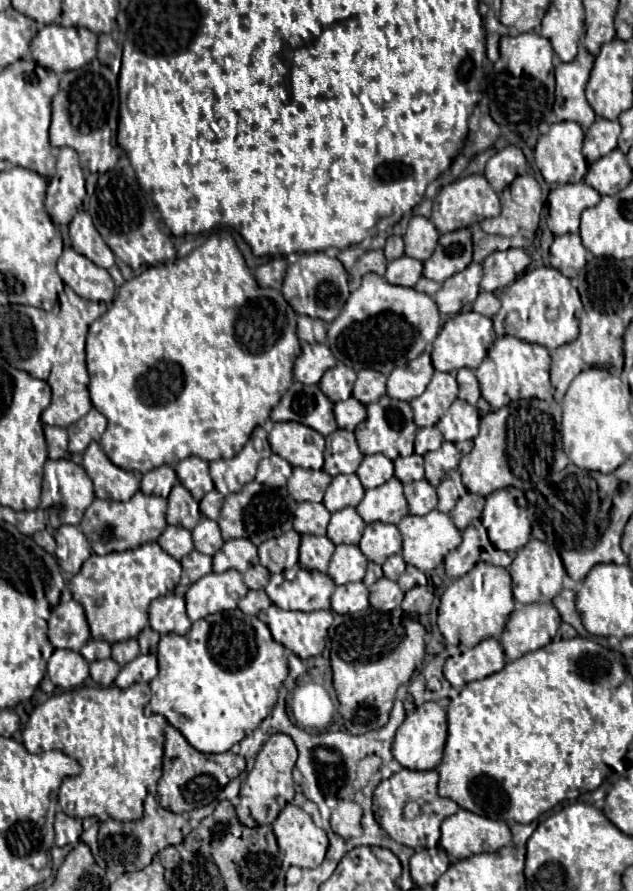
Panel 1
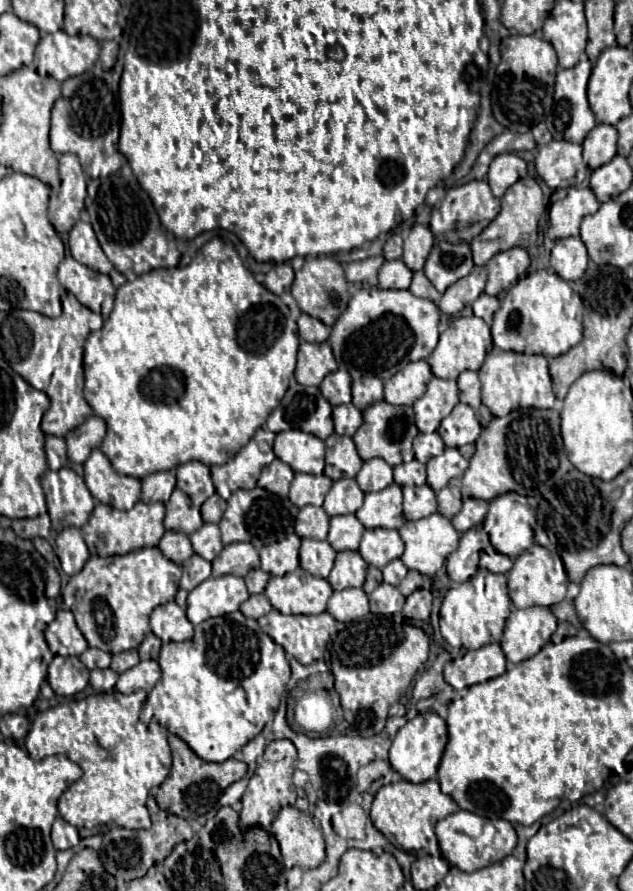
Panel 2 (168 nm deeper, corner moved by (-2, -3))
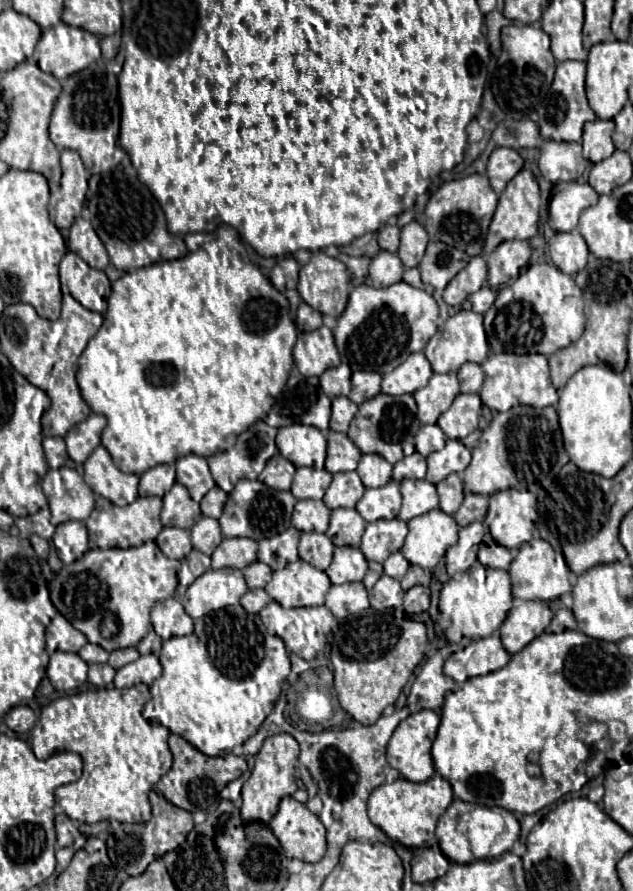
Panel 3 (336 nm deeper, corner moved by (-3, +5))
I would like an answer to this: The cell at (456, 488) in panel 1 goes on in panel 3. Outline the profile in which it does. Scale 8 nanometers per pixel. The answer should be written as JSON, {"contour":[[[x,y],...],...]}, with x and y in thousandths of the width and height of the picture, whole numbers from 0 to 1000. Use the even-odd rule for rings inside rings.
{"contour":[[[712,531],[706,538],[687,544],[694,553],[694,571],[706,578],[719,578],[725,567],[731,565],[731,540],[722,531]]]}

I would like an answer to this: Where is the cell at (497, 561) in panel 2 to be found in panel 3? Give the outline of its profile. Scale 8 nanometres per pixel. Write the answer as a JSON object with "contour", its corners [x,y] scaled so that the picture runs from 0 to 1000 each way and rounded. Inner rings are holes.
{"contour":[[[773,607],[773,609],[760,609],[757,618],[754,618],[754,627],[763,636],[782,636],[782,639],[804,639],[807,634],[807,621],[804,616]]]}

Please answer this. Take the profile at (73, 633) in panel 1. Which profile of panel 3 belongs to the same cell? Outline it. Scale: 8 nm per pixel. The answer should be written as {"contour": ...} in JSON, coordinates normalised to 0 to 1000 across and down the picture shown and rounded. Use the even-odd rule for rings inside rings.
{"contour":[[[90,688],[74,704],[74,731],[112,731],[122,733],[137,717],[125,710],[96,688]]]}

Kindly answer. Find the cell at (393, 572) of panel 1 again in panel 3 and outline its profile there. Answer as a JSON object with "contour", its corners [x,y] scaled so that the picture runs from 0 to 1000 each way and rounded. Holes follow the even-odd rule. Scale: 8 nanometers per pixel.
{"contour":[[[627,618],[627,621],[618,621],[618,625],[611,625],[605,636],[608,636],[608,645],[615,645],[621,650],[633,650],[643,643],[646,630]]]}

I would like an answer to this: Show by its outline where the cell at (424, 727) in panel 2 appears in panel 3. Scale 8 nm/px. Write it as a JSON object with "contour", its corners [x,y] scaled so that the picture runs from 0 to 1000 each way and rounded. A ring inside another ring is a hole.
{"contour":[[[668,796],[662,800],[646,802],[640,809],[633,809],[624,818],[624,823],[615,829],[611,836],[611,854],[621,863],[627,863],[643,877],[652,879],[668,879],[675,874],[684,872],[687,861],[684,861],[684,852],[681,852],[681,836],[687,832],[690,825],[690,816],[694,816],[694,802],[687,798]]]}

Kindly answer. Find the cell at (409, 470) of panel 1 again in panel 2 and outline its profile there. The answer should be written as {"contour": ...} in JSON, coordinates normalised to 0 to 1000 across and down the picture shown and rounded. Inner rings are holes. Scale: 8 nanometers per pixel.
{"contour":[[[648,517],[648,520],[632,520],[622,524],[622,542],[632,547],[654,547],[654,544],[670,544],[673,542],[673,522],[664,517]]]}

